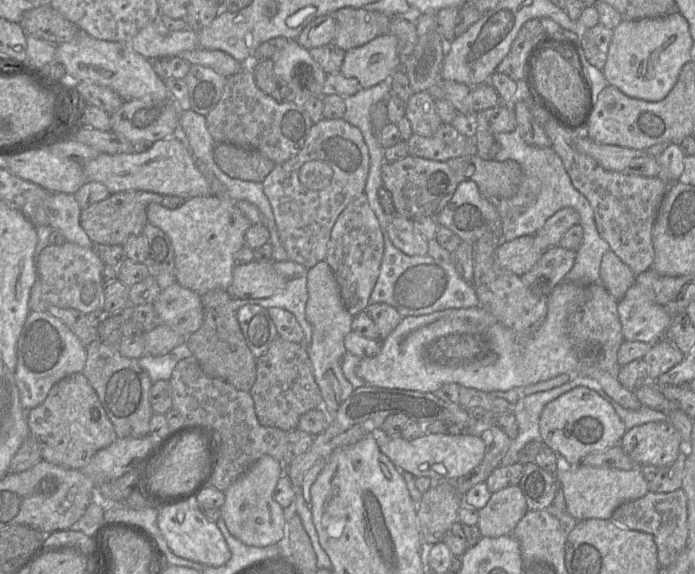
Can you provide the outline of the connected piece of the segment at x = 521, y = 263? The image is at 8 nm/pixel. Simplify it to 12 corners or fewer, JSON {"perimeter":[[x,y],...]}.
{"perimeter":[[534,235],[502,242],[502,269],[522,276],[543,252]]}

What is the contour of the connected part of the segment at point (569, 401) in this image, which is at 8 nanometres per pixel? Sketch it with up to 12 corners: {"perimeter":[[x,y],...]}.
{"perimeter":[[578,386],[549,402],[542,442],[565,464],[620,445],[614,407]]}

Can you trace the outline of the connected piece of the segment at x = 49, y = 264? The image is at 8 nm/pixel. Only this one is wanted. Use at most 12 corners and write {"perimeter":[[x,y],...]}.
{"perimeter":[[47,245],[42,299],[85,315],[102,309],[104,264],[93,247]]}

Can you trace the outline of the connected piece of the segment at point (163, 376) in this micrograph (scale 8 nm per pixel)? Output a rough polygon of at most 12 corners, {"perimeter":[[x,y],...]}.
{"perimeter":[[186,343],[163,356],[144,354],[139,365],[151,381],[169,380],[192,356]]}

